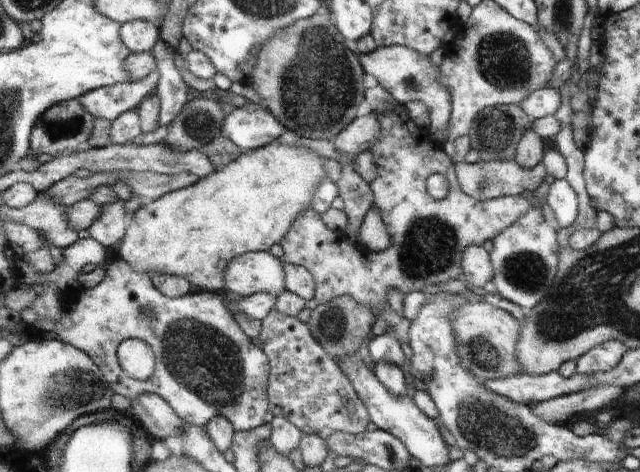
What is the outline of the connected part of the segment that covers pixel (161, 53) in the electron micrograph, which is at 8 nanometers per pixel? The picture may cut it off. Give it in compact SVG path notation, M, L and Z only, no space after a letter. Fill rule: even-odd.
M159 39L151 50L158 62L160 72L156 94L160 96L160 113L155 130L167 127L183 110L187 100L188 85L183 81L179 69L174 65L174 56L165 41Z

